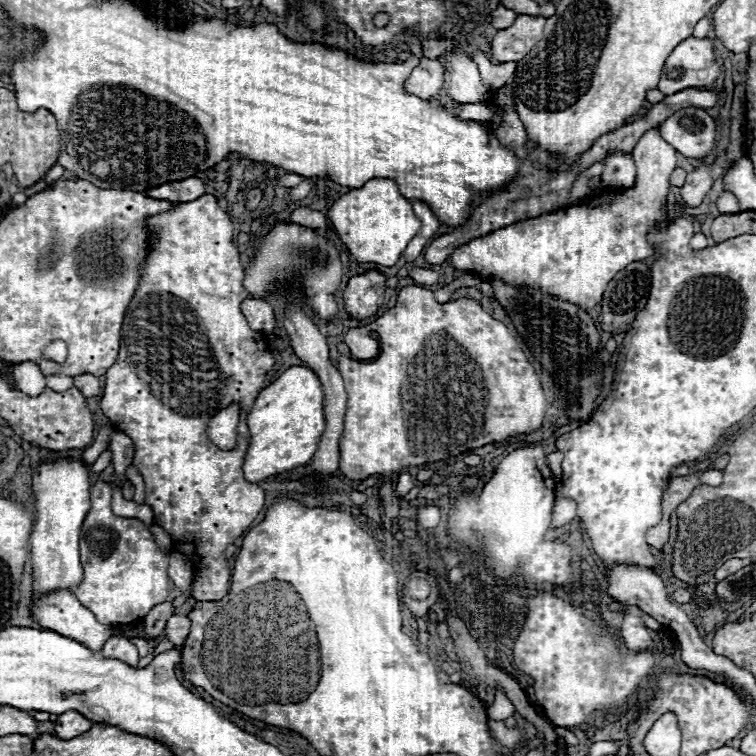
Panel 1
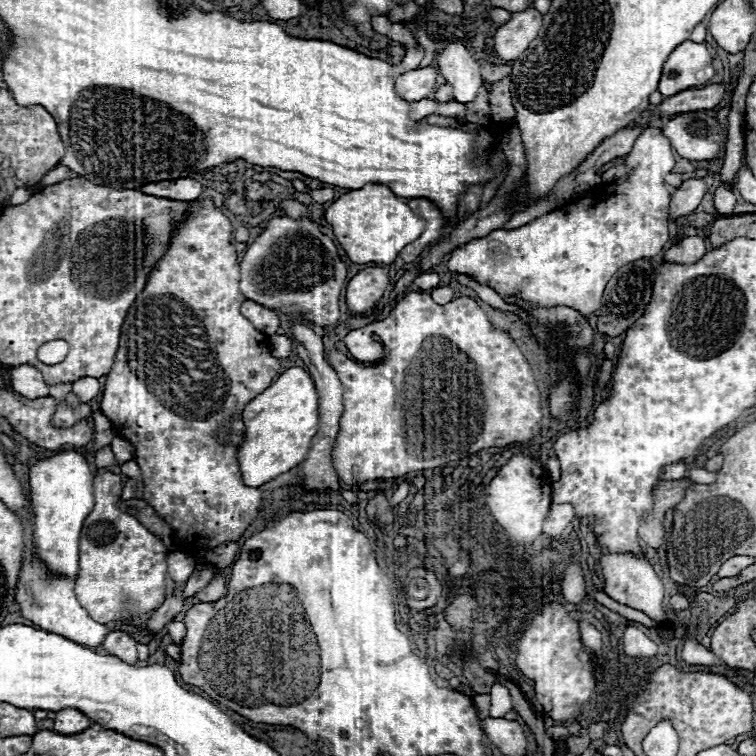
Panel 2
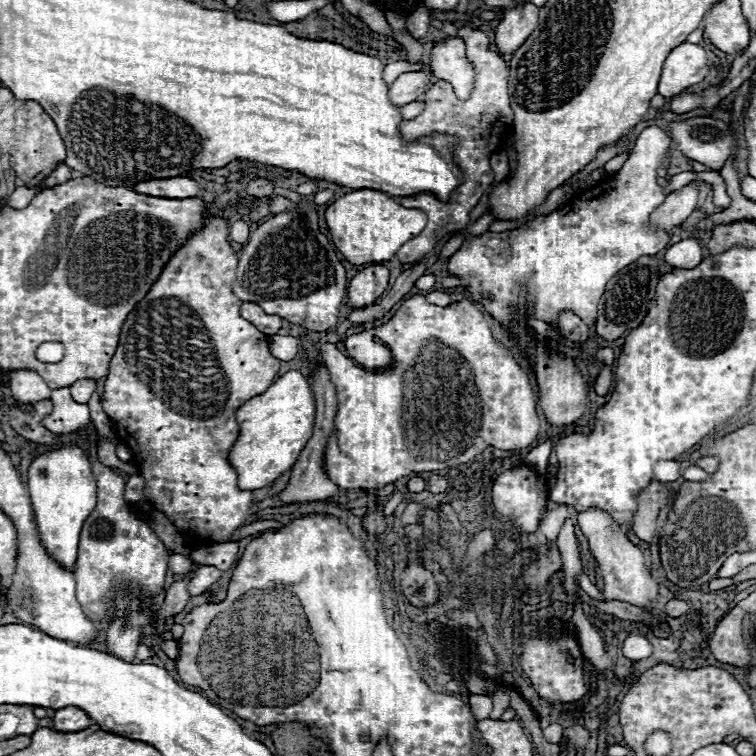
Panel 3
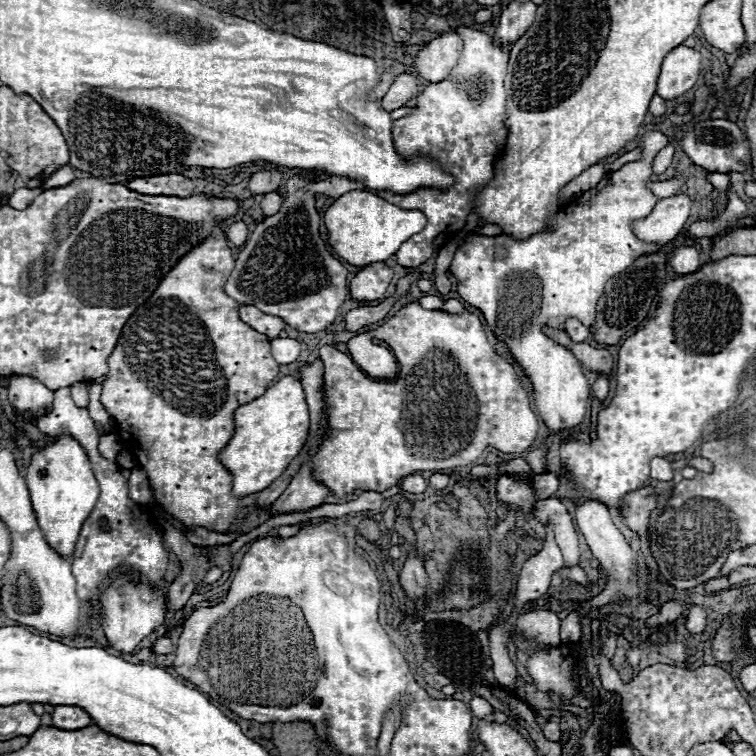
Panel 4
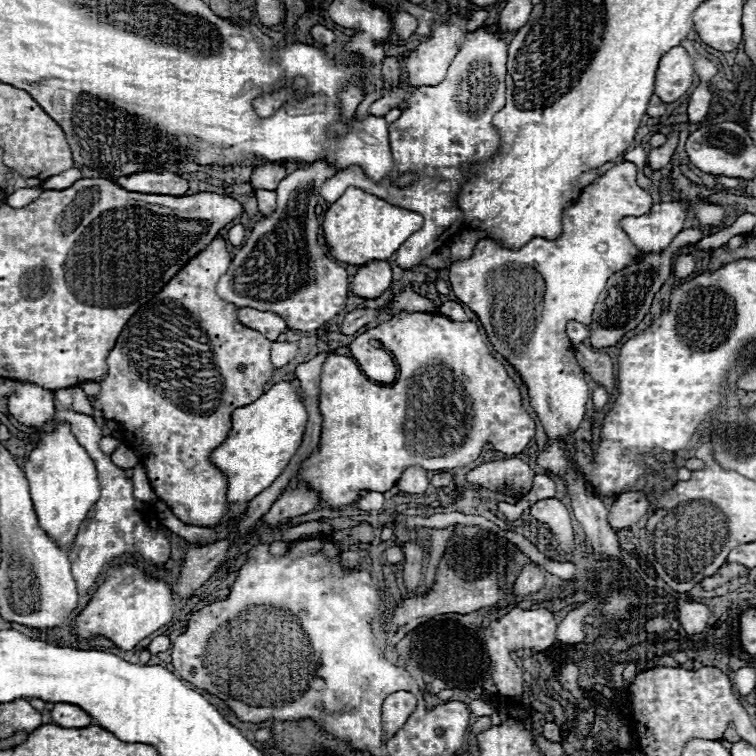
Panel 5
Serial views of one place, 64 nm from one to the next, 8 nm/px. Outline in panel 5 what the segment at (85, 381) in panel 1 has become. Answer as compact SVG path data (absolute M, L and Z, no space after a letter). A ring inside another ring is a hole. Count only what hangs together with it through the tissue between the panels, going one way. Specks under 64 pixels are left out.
M74 386L72 388L72 394L74 394L74 402L72 402L72 408L76 410L76 412L82 412L82 414L92 414L92 404L90 404L90 400L86 398L86 394L84 394L84 390L80 388L80 386Z

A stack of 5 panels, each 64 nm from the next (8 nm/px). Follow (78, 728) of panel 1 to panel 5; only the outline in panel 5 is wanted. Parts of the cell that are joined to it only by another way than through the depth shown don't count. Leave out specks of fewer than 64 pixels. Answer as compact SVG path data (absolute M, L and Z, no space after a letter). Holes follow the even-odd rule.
M54 704L52 722L62 728L86 728L92 724L92 718L74 704Z

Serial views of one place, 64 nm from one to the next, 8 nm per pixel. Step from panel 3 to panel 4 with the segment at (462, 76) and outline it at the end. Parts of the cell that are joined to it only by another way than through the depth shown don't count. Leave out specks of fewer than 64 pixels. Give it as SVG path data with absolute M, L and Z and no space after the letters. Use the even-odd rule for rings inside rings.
M444 32L440 38L428 42L416 56L416 74L426 82L442 82L450 76L462 54L462 40L456 32Z

